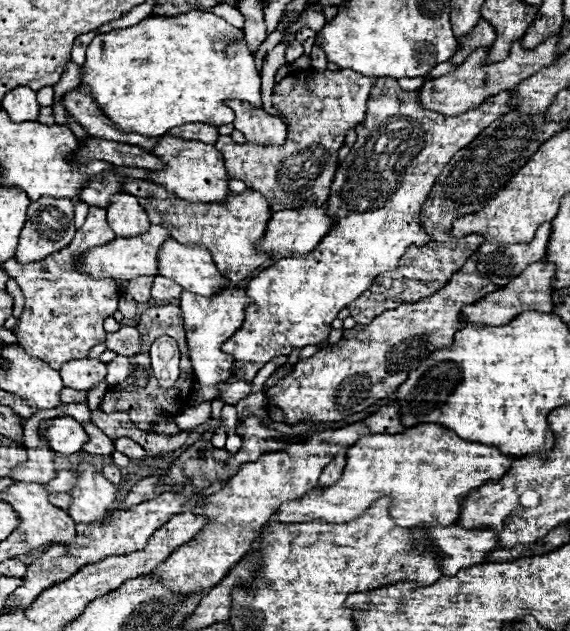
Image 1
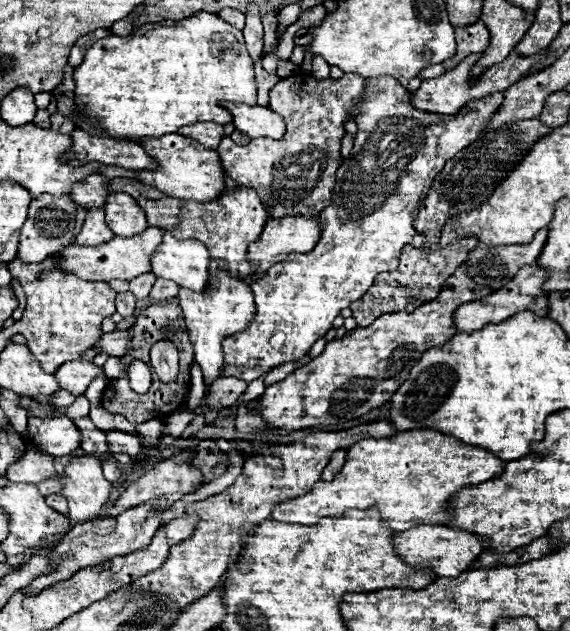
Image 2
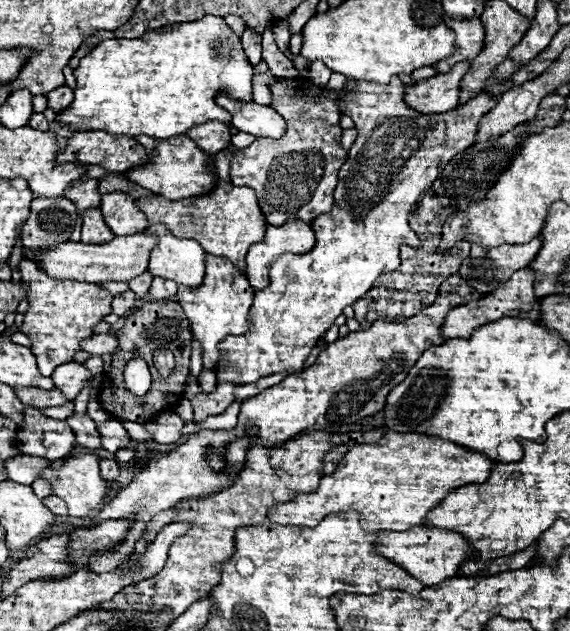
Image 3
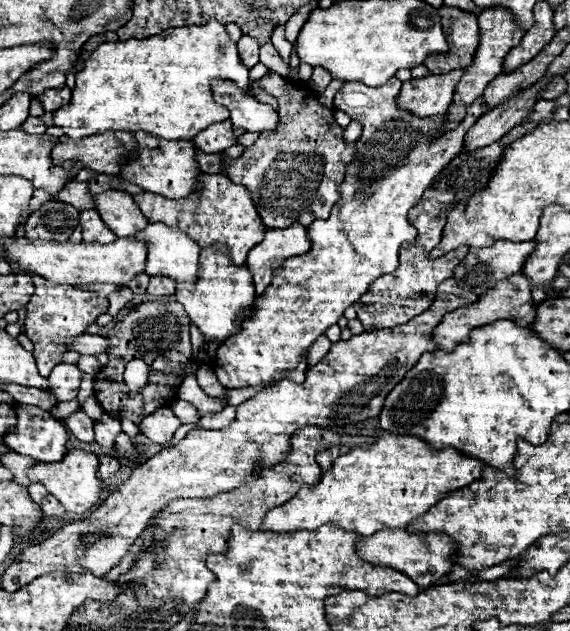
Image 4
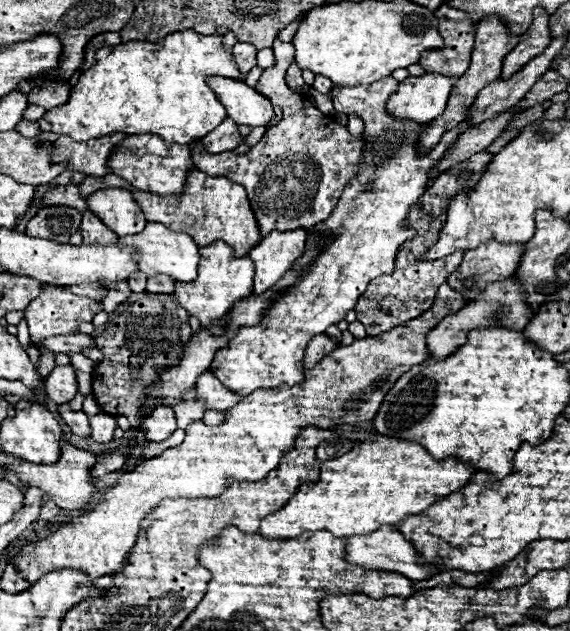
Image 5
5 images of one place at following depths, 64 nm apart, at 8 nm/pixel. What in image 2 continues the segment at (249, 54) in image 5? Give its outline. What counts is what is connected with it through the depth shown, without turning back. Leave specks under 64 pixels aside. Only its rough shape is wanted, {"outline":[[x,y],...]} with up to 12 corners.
{"outline":[[254,4],[248,8],[244,34],[248,54],[262,54],[262,20]]}

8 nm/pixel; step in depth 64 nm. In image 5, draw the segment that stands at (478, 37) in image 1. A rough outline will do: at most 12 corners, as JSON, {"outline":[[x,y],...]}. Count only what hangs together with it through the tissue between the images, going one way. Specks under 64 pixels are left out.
{"outline":[[444,4],[434,12],[444,48],[422,56],[426,72],[462,76],[476,26]]}

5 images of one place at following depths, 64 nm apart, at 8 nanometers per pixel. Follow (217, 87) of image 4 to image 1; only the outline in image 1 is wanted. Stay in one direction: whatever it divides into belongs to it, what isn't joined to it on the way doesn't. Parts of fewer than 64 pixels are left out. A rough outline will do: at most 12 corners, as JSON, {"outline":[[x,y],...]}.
{"outline":[[230,100],[234,128],[248,142],[282,144],[286,124],[262,108]]}

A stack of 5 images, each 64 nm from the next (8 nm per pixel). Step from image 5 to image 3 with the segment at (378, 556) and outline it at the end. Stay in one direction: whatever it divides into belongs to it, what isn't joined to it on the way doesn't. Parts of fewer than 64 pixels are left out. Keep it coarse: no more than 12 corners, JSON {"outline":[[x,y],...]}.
{"outline":[[418,526],[376,534],[376,554],[424,586],[456,576],[470,546]]}

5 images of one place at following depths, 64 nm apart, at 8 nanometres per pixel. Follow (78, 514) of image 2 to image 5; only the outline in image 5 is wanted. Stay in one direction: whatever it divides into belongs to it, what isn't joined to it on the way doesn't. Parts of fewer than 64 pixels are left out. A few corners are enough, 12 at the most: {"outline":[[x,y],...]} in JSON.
{"outline":[[60,444],[54,464],[6,464],[60,508],[82,510],[96,492],[96,456]]}

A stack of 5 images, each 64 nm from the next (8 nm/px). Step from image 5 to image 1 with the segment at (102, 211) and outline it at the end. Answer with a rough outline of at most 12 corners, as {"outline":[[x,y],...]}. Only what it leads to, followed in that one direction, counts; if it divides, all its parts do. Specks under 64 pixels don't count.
{"outline":[[120,192],[110,200],[108,224],[130,238],[150,228],[138,198]]}

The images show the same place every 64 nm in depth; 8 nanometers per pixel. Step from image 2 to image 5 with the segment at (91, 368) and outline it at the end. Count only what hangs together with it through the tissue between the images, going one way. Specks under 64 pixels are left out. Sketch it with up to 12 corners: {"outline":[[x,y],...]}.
{"outline":[[56,366],[44,378],[48,400],[70,402],[78,392],[72,366]]}

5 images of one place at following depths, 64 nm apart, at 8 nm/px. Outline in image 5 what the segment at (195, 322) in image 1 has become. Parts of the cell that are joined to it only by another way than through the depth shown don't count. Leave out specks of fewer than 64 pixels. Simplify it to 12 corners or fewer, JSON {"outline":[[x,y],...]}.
{"outline":[[226,242],[200,248],[198,278],[174,298],[212,334],[250,296],[250,258]]}

